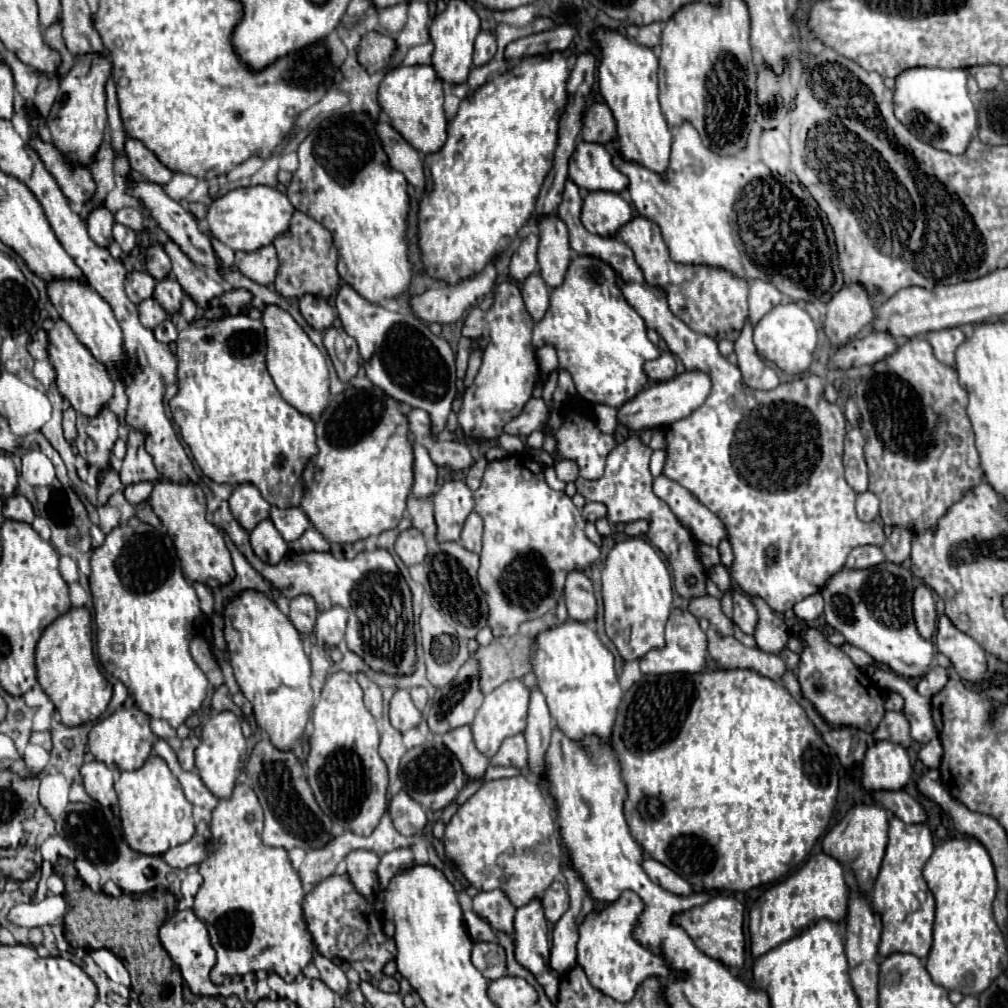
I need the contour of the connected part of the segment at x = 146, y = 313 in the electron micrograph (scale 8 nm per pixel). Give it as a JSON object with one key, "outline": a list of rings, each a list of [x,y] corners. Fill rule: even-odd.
{"outline":[[[149,298],[149,300],[143,300],[143,302],[139,304],[139,318],[141,318],[141,324],[143,324],[145,328],[153,330],[153,328],[157,328],[161,322],[165,322],[165,320],[169,318],[169,314],[163,310],[163,306],[161,306],[157,300]]]}

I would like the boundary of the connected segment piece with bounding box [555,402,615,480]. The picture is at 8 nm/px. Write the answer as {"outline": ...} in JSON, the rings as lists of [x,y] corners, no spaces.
{"outline":[[[571,402],[569,406],[565,406],[563,412],[565,412],[565,418],[563,418],[563,424],[561,424],[561,428],[557,430],[557,436],[555,436],[557,438],[557,452],[559,452],[559,456],[577,462],[583,478],[587,478],[587,480],[601,478],[603,470],[605,470],[607,454],[615,448],[615,438],[607,436],[607,434],[601,434],[593,420],[583,418],[587,414],[579,408],[579,402]]]}

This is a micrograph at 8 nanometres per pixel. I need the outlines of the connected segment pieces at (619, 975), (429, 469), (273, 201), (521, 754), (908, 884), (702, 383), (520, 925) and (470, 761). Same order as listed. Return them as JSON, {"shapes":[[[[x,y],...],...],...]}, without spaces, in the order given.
{"shapes":[[[[627,890],[617,902],[605,906],[601,912],[591,912],[579,928],[577,964],[583,966],[585,974],[589,976],[589,982],[597,990],[605,992],[617,1002],[629,1002],[635,996],[639,984],[649,976],[659,976],[661,980],[675,978],[675,972],[665,968],[665,962],[659,956],[653,956],[631,936],[631,930],[641,910],[643,900],[635,892]]],[[[411,442],[413,444],[413,496],[425,496],[431,498],[433,492],[437,492],[437,466],[433,464],[429,452],[425,446]]],[[[249,186],[249,188],[231,190],[223,198],[215,200],[209,206],[207,222],[209,230],[235,252],[237,250],[255,252],[261,246],[271,244],[277,236],[283,236],[291,226],[293,214],[295,208],[285,192],[271,186]]],[[[523,734],[507,738],[497,754],[491,758],[491,764],[499,766],[515,766],[515,768],[525,768],[527,766],[527,746]]],[[[899,818],[889,820],[889,844],[885,858],[873,888],[873,908],[881,912],[883,932],[879,944],[879,956],[895,952],[907,952],[921,960],[929,956],[933,944],[933,920],[935,920],[935,898],[923,880],[923,866],[933,854],[933,832],[929,824],[905,824]]],[[[683,372],[679,376],[675,376],[673,380],[665,380],[659,384],[651,384],[647,388],[643,388],[637,396],[633,396],[631,400],[627,400],[619,410],[617,410],[617,420],[619,424],[623,424],[629,430],[649,430],[655,426],[667,426],[673,424],[685,416],[689,416],[695,408],[699,408],[707,394],[711,390],[711,380],[709,376],[705,376],[703,372]]],[[[531,900],[527,906],[515,912],[515,958],[527,968],[543,986],[547,998],[559,1002],[559,974],[549,968],[549,944],[547,944],[547,920],[539,900]]],[[[469,726],[465,728],[455,728],[453,732],[447,732],[443,736],[445,746],[457,756],[457,760],[463,766],[465,776],[475,782],[475,780],[483,780],[487,766],[489,766],[489,758],[485,754],[481,754],[475,744],[473,744],[473,736]]]]}

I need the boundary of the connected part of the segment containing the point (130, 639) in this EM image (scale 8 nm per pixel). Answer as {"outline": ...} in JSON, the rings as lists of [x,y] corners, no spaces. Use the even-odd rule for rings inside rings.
{"outline":[[[143,522],[137,526],[117,526],[107,534],[105,542],[93,550],[89,584],[97,624],[97,652],[103,668],[129,688],[137,706],[145,714],[167,720],[173,728],[177,728],[195,710],[199,710],[209,682],[189,654],[189,642],[201,632],[205,616],[199,608],[199,598],[193,586],[183,578],[173,542],[169,540],[167,544],[159,530]]]}

